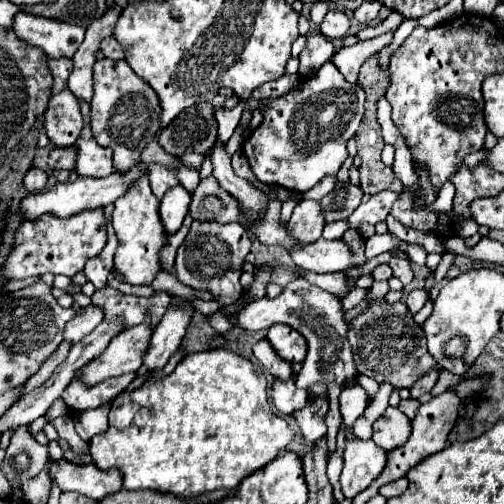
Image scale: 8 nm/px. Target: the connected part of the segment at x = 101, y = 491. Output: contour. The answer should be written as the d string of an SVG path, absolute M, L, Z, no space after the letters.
M67 458L47 460L49 478L63 492L77 492L91 500L103 498L121 488L119 470L99 470L93 464L73 464Z

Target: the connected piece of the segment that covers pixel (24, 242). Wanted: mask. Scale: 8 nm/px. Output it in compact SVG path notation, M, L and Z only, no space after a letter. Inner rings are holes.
M83 210L71 218L51 218L45 214L39 222L23 222L13 238L13 248L1 268L3 278L7 280L23 280L29 276L39 276L45 272L65 274L73 278L79 270L83 270L87 258L97 256L107 242L107 230L103 226L103 210Z

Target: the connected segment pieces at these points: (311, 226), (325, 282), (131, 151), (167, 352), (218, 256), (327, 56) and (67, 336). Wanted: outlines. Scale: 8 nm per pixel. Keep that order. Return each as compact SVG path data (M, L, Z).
M301 200L293 210L293 216L287 224L287 232L291 232L291 238L295 238L299 244L305 246L321 238L323 226L325 222L319 210L319 202Z
M299 270L299 274L307 274L307 280L339 298L347 296L351 292L349 284L347 284L347 274L344 272L331 272L331 274L311 274L311 272L303 272Z
M101 58L93 66L93 98L91 98L91 130L99 146L113 150L115 172L127 174L141 164L143 148L157 138L161 130L159 96L149 82L139 78L125 60Z
M185 302L183 306L171 304L167 308L163 322L159 322L159 326L155 328L155 332L149 340L151 344L143 352L143 366L147 366L149 372L161 370L167 364L169 356L173 356L177 352L181 338L187 330L187 324L191 320L191 314L193 314L191 302Z
M193 222L189 228L189 234L185 242L177 250L175 260L175 278L195 290L211 292L215 296L215 302L221 304L221 308L233 304L241 296L241 284L239 276L243 272L243 260L249 254L251 240L247 230L237 224L219 224L219 222Z
M313 34L307 38L307 46L301 52L299 60L299 72L301 74L315 74L315 70L319 70L319 66L323 66L327 60L331 60L331 56L335 54L333 44L323 36L323 34Z
M93 304L79 309L75 318L71 322L67 322L67 326L63 330L63 340L71 342L71 344L81 342L103 319L102 310Z

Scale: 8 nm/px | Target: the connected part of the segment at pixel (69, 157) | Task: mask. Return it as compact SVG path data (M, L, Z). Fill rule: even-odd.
M53 148L49 152L49 158L47 158L47 166L51 170L59 170L59 168L73 168L75 160L75 148Z

